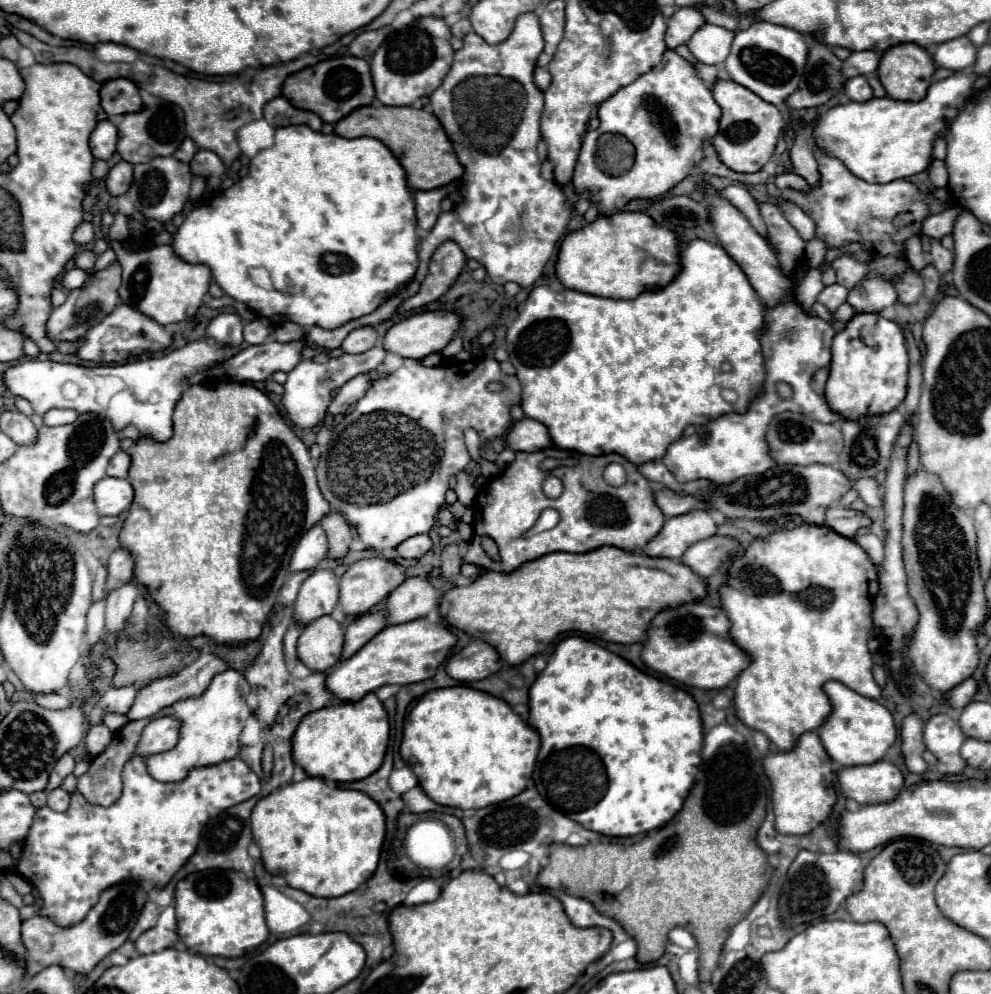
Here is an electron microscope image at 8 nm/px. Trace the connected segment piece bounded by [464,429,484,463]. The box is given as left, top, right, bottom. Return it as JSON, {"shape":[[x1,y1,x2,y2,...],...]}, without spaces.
{"shape":[[468,429,464,433,465,444,472,459,477,459,479,463,484,462,479,456,482,441,474,429]]}

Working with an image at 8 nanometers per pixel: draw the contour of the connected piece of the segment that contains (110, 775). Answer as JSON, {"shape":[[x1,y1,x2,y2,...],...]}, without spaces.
{"shape":[[141,719,141,721,131,721,127,723,121,731,117,731,113,735,113,741,111,745,101,753,97,755,93,761,91,761,91,767,85,775,79,777,79,793,93,805,113,805,119,797,121,797,121,771,123,771,123,765,127,763,127,759,131,759,135,755,135,749,137,749,137,743,139,743,139,737,141,737,141,731,145,729,145,725,149,723,151,719]]}

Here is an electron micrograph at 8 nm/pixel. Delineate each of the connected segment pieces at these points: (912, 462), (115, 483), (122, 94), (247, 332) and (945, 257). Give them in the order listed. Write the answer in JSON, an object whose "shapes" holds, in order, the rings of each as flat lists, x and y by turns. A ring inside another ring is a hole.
{"shapes":[[[915,437,911,441,911,445,907,447,907,467,911,469,911,473,915,473,917,467,919,467,919,447,917,447]],[[103,477,95,485,95,505,99,515,119,515,129,509,133,501,133,487,127,479]],[[111,79,101,85,101,107,107,115,135,113,143,107,139,89,129,79]],[[257,317,257,319,253,319,251,323,245,325,243,335,245,335,245,343,261,345,261,343,265,343,273,335,271,321,267,317]],[[931,241,931,253,929,259,933,261,933,267,943,275,947,273,947,269,953,267,953,251,945,249,939,241]]]}

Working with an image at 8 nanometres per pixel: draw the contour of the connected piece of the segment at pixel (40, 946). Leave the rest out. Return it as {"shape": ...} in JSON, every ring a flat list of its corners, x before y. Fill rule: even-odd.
{"shape":[[123,881,119,885,113,885,111,889,105,889,97,905,93,905,91,911,87,913,87,917,71,927,61,927,43,915,25,919,21,925,21,941,27,949,27,957,39,961,43,967,61,965,63,969,75,973,89,973,105,955,119,949,127,941,129,931,133,929,145,901,147,901,145,883]]}

